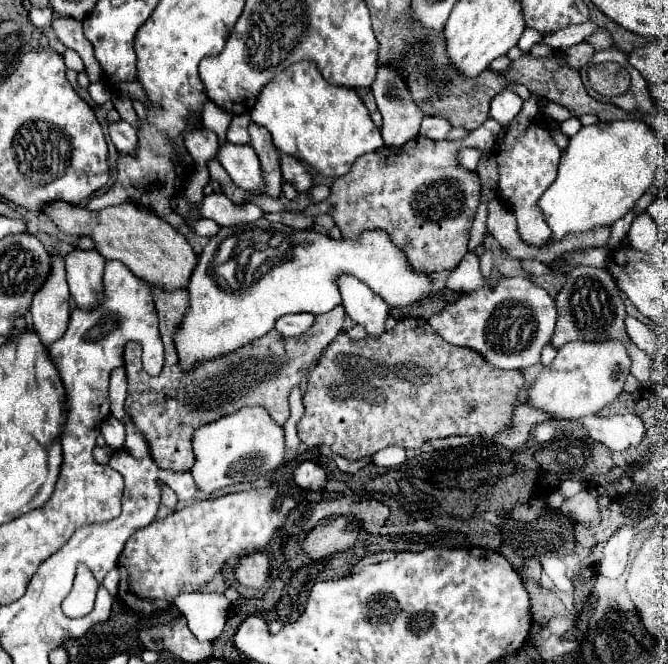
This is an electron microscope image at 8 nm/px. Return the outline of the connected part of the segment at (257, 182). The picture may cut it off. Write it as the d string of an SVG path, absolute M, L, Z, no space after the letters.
M225 143L217 153L219 163L227 171L227 175L233 179L237 187L249 193L257 193L265 187L263 171L257 153L249 145L233 145Z

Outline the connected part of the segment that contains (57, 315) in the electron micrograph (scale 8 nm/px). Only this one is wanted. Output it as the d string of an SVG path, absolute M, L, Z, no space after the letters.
M51 253L51 259L53 263L49 279L45 279L41 289L33 295L31 303L33 327L45 347L55 343L65 333L71 307L71 295L65 279L65 259L59 253Z

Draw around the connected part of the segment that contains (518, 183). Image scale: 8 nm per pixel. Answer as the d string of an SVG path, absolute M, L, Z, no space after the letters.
M531 121L525 133L509 147L499 149L495 153L497 165L499 165L499 183L497 191L503 203L513 211L517 217L517 233L523 239L523 243L533 247L543 247L549 241L549 225L545 223L545 217L541 215L541 209L537 207L541 195L549 189L549 185L557 177L557 167L561 159L561 149L555 145L551 137L551 129L545 123Z

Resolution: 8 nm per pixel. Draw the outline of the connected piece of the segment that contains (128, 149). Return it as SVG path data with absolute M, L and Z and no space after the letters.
M117 121L117 123L109 123L109 135L111 135L111 141L115 143L117 151L121 155L135 155L137 153L137 129L131 127L129 123L125 121Z

